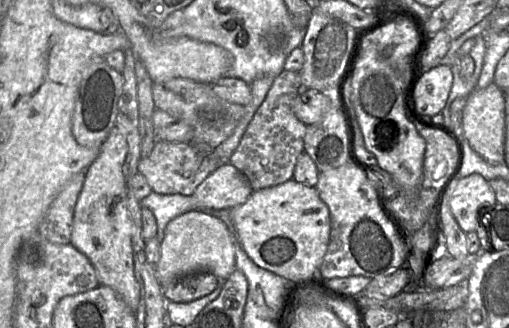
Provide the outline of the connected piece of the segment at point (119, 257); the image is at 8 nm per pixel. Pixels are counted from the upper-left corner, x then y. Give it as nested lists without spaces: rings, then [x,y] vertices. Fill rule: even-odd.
[[[115,126],[99,146],[97,158],[84,171],[85,179],[74,208],[70,244],[87,256],[100,285],[111,287],[136,312],[140,289],[135,277],[132,248],[132,223],[127,208],[124,175],[128,145],[125,135]]]

